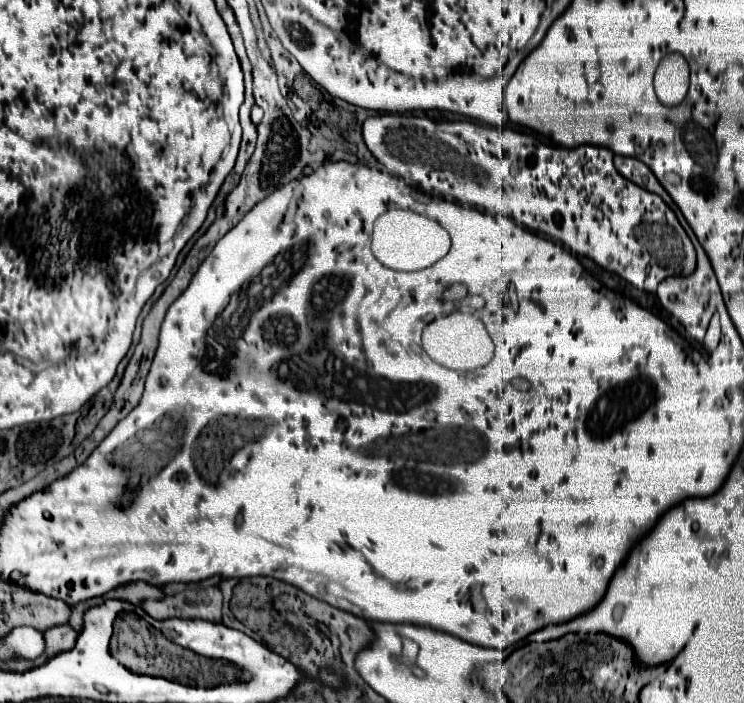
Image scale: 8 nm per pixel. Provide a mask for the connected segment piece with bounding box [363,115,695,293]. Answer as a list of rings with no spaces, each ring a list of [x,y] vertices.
[[[411,115],[369,117],[363,123],[363,139],[383,169],[405,179],[409,185],[463,205],[505,215],[519,227],[547,235],[551,241],[591,257],[597,265],[621,275],[637,289],[653,293],[661,279],[671,275],[689,275],[695,269],[695,249],[675,213],[657,195],[629,183],[629,179],[621,179],[613,167],[613,153],[603,147],[549,147],[531,135],[513,131],[511,127],[495,129],[469,121],[435,123],[431,119]]]

